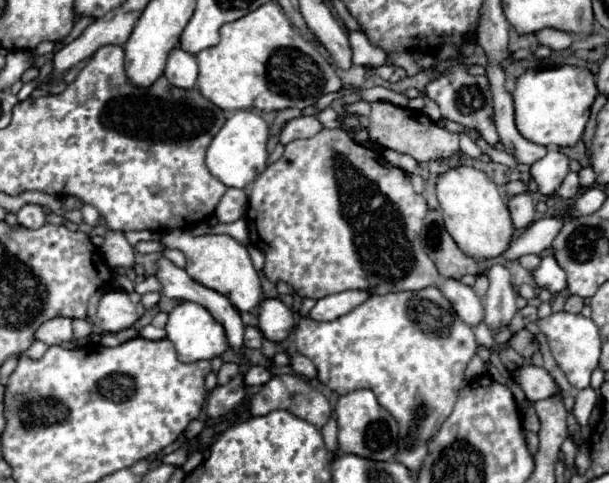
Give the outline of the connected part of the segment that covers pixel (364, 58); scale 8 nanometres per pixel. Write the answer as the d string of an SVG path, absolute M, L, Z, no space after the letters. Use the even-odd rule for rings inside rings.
M349 32L349 42L353 50L353 62L361 66L381 66L386 64L385 50L381 46L375 46L367 34L363 32Z

